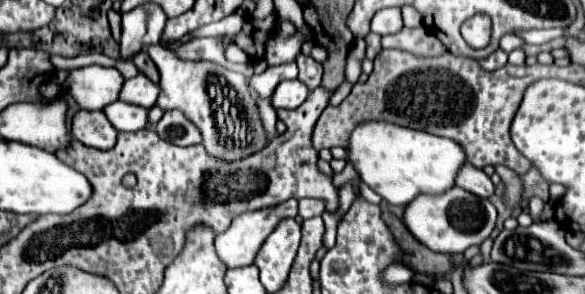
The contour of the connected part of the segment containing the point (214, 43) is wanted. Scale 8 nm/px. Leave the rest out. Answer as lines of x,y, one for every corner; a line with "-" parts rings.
204,37
204,39
194,39
178,49
180,57
188,59
208,59
216,63
226,63
224,51
232,43
230,37

